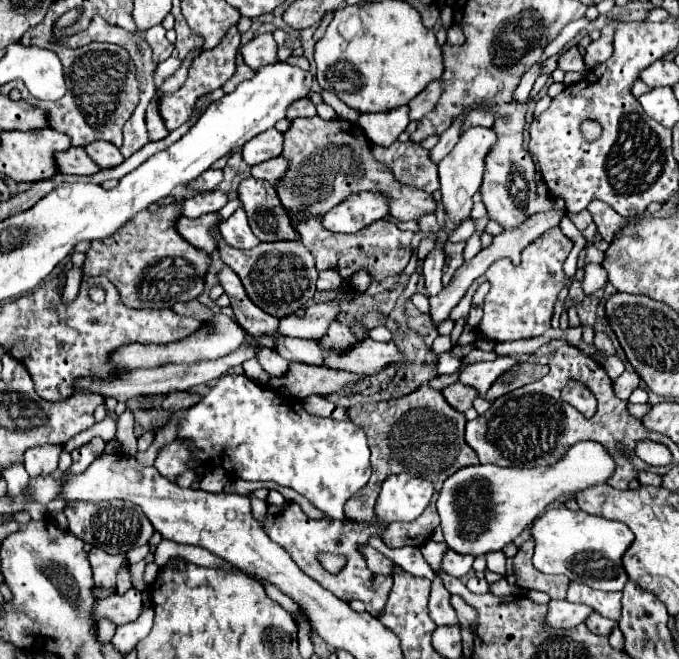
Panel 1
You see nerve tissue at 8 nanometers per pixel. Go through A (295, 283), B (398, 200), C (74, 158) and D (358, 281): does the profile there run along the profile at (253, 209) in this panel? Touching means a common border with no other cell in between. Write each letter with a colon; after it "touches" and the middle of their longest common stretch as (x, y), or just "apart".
A: touches (279, 240)
B: touches (283, 207)
C: apart
D: apart

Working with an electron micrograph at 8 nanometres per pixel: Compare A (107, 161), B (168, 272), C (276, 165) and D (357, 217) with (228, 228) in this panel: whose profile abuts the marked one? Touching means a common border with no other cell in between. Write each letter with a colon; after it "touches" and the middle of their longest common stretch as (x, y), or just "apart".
A: apart
B: apart
C: apart
D: apart

